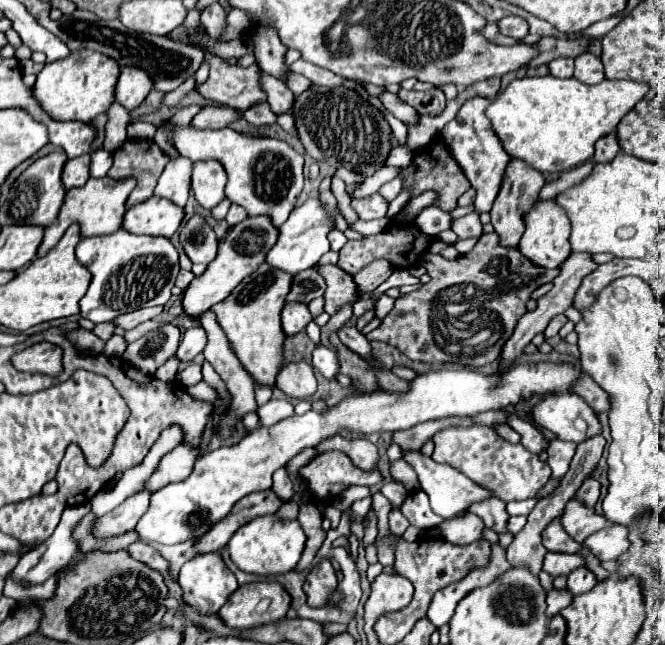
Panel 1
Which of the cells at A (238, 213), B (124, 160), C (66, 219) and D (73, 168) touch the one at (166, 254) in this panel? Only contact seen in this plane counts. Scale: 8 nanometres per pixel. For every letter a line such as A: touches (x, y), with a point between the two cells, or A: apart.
A: apart
B: apart
C: touches (101, 234)
D: apart

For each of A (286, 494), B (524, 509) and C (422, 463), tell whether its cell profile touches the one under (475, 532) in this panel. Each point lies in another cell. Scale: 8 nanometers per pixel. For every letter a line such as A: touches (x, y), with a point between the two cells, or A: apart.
A: apart
B: apart
C: touches (456, 516)

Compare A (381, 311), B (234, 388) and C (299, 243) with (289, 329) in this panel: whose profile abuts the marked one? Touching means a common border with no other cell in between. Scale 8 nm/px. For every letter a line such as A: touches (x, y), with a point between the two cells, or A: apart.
A: apart
B: apart
C: apart

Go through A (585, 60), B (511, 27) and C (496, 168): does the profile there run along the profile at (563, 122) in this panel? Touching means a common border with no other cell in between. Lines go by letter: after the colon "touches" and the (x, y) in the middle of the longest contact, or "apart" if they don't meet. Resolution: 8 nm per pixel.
A: touches (587, 83)
B: apart
C: touches (495, 133)

